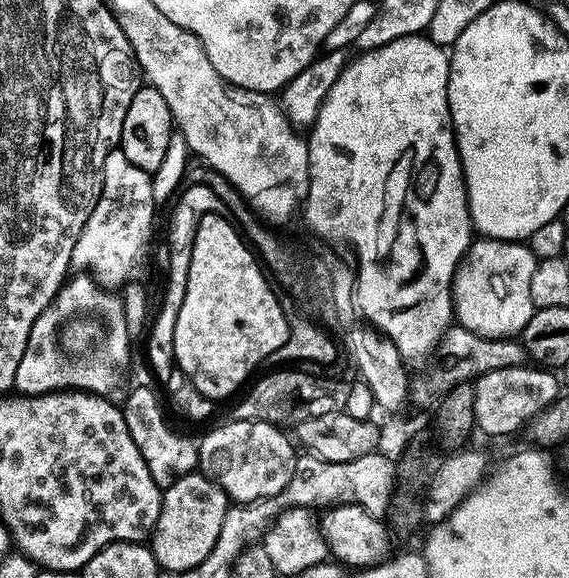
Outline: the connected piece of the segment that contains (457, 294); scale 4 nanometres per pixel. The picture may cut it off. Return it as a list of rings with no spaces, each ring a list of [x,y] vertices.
[[[481,236],[470,242],[469,251],[453,279],[456,321],[481,337],[511,338],[520,335],[535,309],[531,300],[531,276],[538,261],[524,241],[504,242]]]

